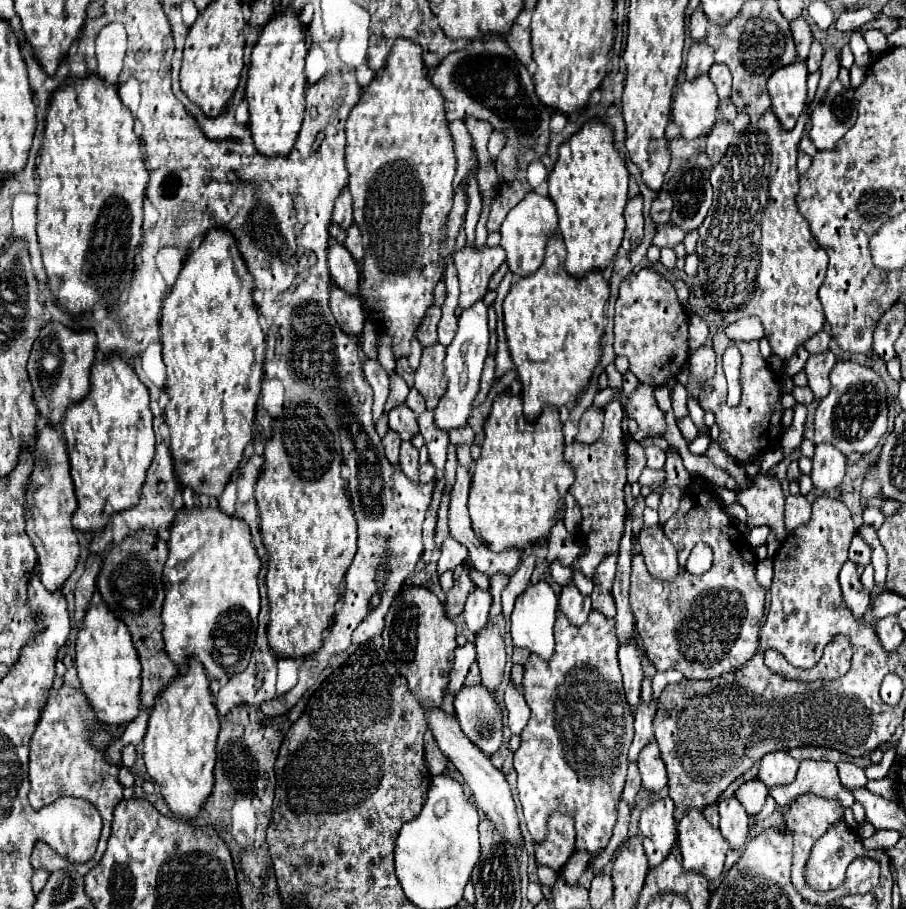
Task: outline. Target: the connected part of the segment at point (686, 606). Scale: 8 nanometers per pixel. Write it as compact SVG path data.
M703 478L691 482L689 488L683 492L679 500L679 510L663 524L663 532L665 538L677 548L677 560L681 568L685 566L689 552L697 542L707 542L713 548L713 566L699 576L681 570L673 582L661 582L647 572L641 554L633 556L629 604L647 658L653 662L657 672L679 670L687 680L709 680L725 672L743 668L745 662L751 660L757 650L759 620L763 616L763 604L765 604L765 590L755 580L755 556L745 548L743 534L735 528L721 500L715 496L715 492L709 486L705 486Z

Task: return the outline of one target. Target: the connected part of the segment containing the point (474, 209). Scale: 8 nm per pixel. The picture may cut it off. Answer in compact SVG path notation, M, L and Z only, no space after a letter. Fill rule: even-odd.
M477 180L469 182L467 196L469 196L469 208L467 208L467 216L465 216L465 232L467 232L467 242L473 244L473 240L475 240L475 226L477 226L479 212L481 212L481 194L479 194Z

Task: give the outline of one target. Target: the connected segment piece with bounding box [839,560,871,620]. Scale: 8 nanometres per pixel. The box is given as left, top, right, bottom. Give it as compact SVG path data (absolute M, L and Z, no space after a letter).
M847 560L843 564L843 568L839 572L839 584L841 584L843 600L845 600L847 608L851 608L851 614L855 616L855 620L861 620L871 604L871 598L869 598L869 592L865 592L861 588L857 566L851 560Z

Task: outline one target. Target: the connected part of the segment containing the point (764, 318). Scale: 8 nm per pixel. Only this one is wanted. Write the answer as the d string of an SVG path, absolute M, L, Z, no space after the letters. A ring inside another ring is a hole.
M765 112L757 124L751 124L745 134L741 134L741 142L733 142L731 148L727 148L725 156L721 158L719 166L713 166L713 172L711 172L711 184L713 184L713 206L707 214L707 218L703 220L703 224L699 226L699 242L697 242L697 254L699 254L699 272L697 272L697 278L699 278L699 284L701 284L701 290L703 290L703 298L707 302L707 306L715 312L721 314L721 318L727 322L727 324L733 324L745 316L757 316L765 328L765 338L769 340L771 344L771 352L775 356L779 356L781 360L789 360L793 356L793 352L797 350L797 346L803 346L811 336L819 334L823 330L823 324L825 324L825 316L823 316L823 308L821 308L821 302L819 302L819 286L823 284L823 278L825 278L825 272L827 272L827 252L817 244L817 240L813 238L811 230L809 230L809 224L807 220L799 214L797 210L797 204L795 204L795 196L799 192L799 174L797 174L797 148L799 148L799 140L803 136L805 131L805 124L807 124L807 116L803 112L803 116L797 120L795 128L791 132L783 130L783 126L779 124L779 120L775 118L773 112Z

